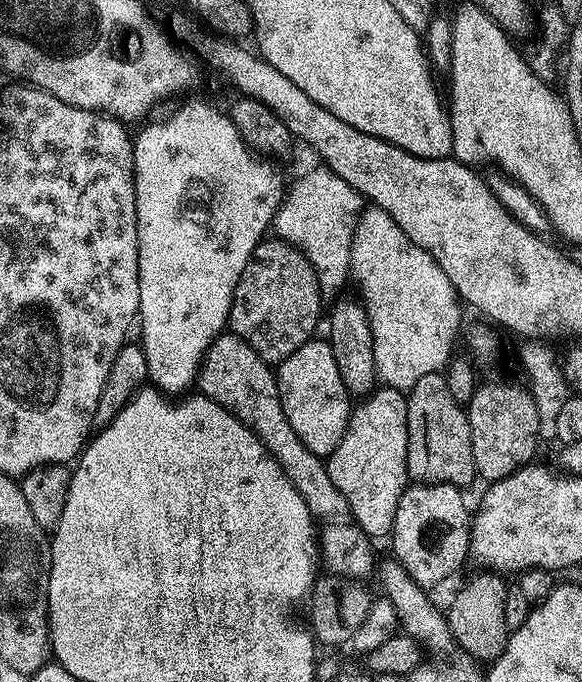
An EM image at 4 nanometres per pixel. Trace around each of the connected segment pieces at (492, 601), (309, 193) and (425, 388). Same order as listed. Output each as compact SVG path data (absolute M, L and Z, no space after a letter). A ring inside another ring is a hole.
M484 570L479 574L481 576L474 576L461 586L460 593L452 600L452 605L446 608L446 615L460 649L477 662L491 662L499 658L502 650L506 650L510 635L506 626L506 590L509 585L504 581L503 575L495 572Z
M317 166L294 186L289 187L272 221L275 235L293 245L311 262L319 279L320 295L329 300L339 297L345 282L349 281L349 250L359 213L363 211L364 198L348 182L323 166Z
M426 374L414 382L408 398L408 475L421 484L452 484L455 488L467 489L471 480L477 479L474 466L474 446L470 443L470 422L466 408L454 402L444 374Z

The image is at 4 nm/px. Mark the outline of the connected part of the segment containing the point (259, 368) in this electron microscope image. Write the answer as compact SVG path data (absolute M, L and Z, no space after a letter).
M231 330L216 337L215 342L206 350L204 359L200 361L198 388L203 395L218 402L218 406L234 414L234 418L238 418L259 436L264 449L276 459L294 490L298 490L302 502L306 502L306 506L312 511L313 517L322 518L324 522L336 522L349 515L346 498L342 498L342 490L338 490L334 482L330 482L325 461L306 450L298 434L294 434L290 422L286 422L273 365L258 358L256 351L245 340L238 338Z

